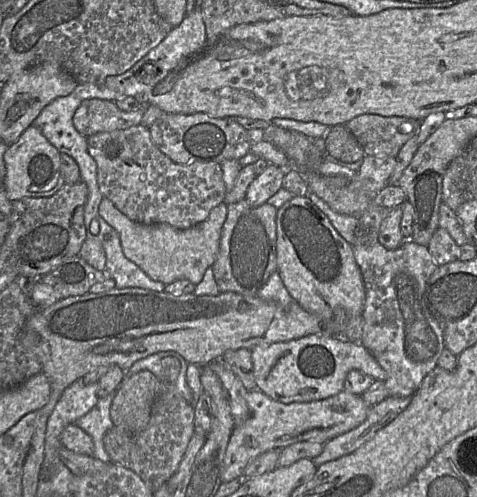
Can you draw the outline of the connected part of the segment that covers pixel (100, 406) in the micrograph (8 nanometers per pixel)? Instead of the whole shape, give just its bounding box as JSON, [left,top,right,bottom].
[74,391,116,462]

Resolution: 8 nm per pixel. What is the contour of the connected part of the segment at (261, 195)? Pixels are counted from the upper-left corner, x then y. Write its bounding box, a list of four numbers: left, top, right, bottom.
[246,164,286,207]

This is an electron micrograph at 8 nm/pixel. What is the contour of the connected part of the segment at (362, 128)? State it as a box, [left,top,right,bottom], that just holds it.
[346,114,421,157]

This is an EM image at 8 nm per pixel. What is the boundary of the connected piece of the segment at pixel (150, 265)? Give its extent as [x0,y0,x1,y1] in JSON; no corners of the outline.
[99,197,227,285]

